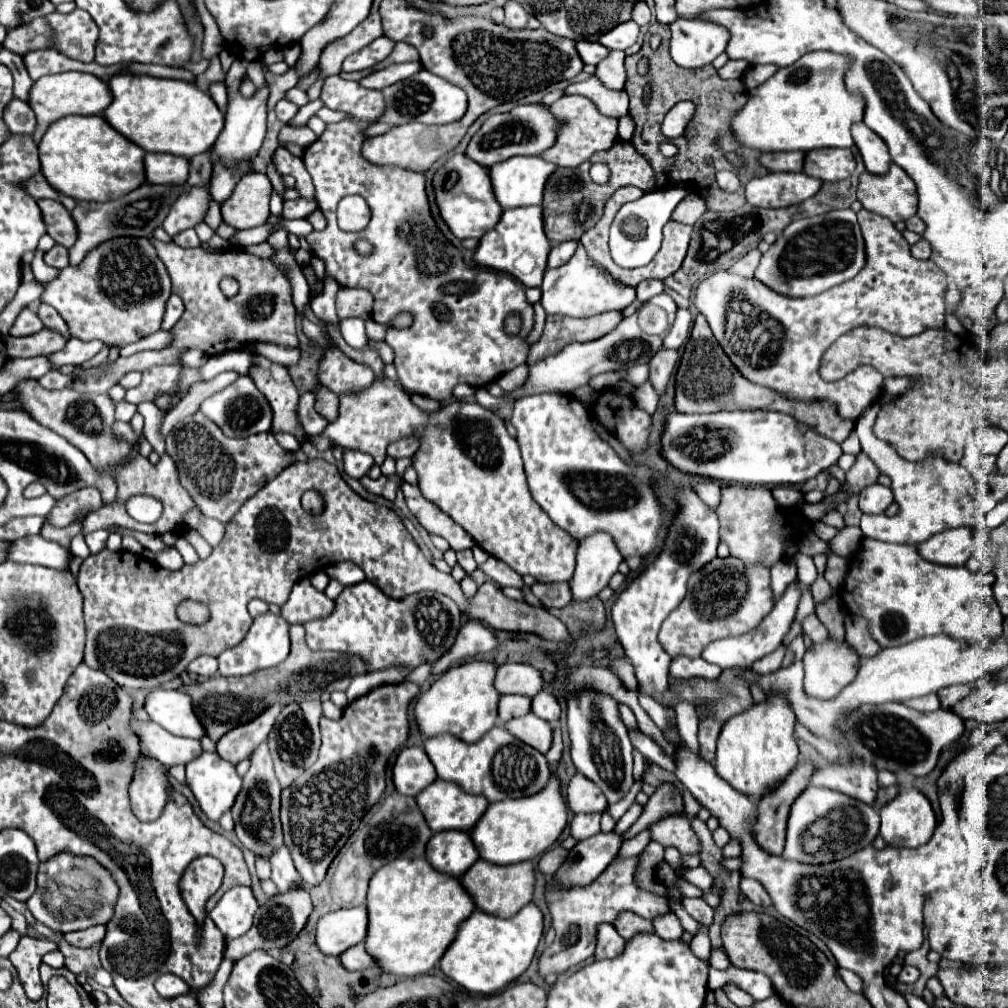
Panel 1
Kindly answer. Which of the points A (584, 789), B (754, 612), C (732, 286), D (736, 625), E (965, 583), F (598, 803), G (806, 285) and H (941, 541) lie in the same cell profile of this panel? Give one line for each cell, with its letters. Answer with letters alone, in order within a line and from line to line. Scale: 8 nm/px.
A F
B D
C
E
G
H

